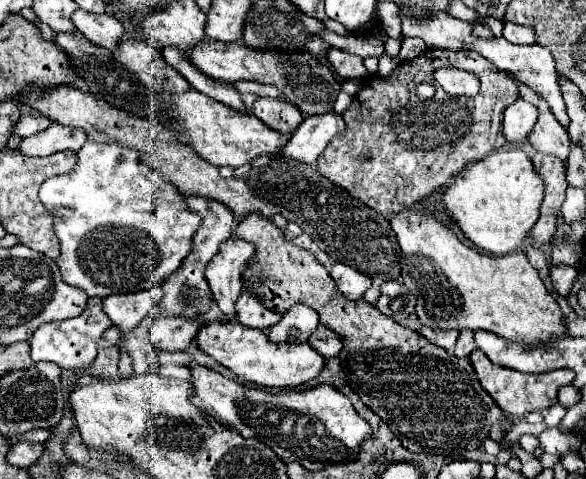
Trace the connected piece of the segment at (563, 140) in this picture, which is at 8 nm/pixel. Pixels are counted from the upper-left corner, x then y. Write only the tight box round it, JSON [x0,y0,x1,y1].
[520,84,570,162]

